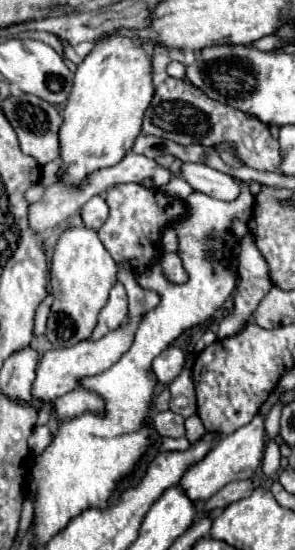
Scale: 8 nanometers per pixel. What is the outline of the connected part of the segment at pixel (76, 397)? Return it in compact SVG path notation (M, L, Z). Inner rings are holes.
M75 388L73 392L57 398L55 402L57 412L55 418L57 420L67 420L67 418L75 418L79 414L83 414L85 410L93 410L93 412L101 412L103 410L103 400L83 388Z

